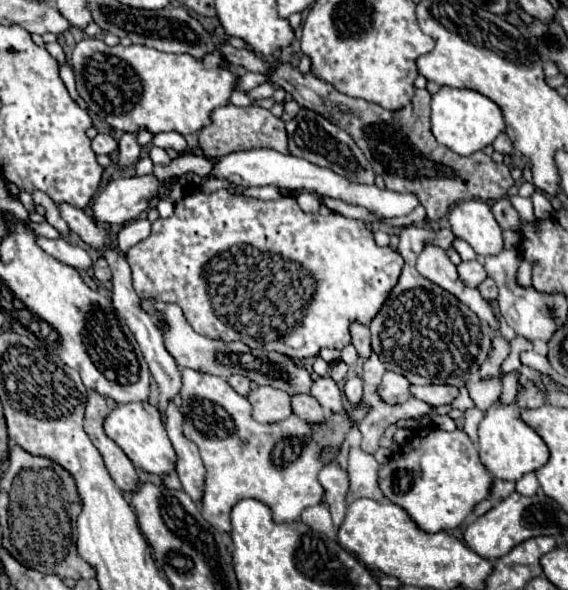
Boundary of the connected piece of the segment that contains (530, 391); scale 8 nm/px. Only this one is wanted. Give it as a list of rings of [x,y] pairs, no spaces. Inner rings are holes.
[[[529,384],[519,390],[519,398],[515,400],[515,404],[509,406],[493,404],[487,410],[485,418],[479,424],[479,460],[483,462],[483,466],[489,470],[493,478],[515,482],[523,474],[535,472],[549,460],[549,448],[541,440],[541,436],[535,434],[535,430],[531,430],[523,420],[519,420],[521,408],[539,408],[543,404],[545,404],[543,392]]]

